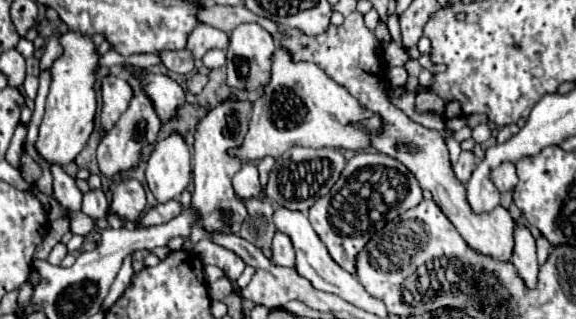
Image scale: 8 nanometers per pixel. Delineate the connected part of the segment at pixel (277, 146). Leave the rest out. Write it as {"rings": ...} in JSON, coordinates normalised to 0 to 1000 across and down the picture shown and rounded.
{"rings":[[[479,154],[472,179],[472,248],[458,273],[458,298],[441,323],[431,373],[431,417],[417,461],[396,467],[403,492],[444,505],[455,492],[486,492],[510,455],[524,461],[597,461],[628,473],[642,461],[642,417],[660,404],[660,373],[635,348],[597,273],[580,260],[545,197],[510,197],[493,154]]]}

